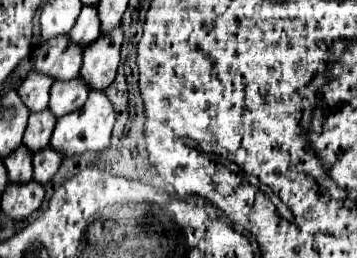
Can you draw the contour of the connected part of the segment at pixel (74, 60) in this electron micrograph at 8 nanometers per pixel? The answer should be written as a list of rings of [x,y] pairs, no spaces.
[[[63,34],[63,38],[49,38],[45,40],[37,50],[35,58],[35,70],[49,74],[55,80],[71,80],[75,74],[79,74],[83,64],[83,50],[71,42],[69,34]]]

